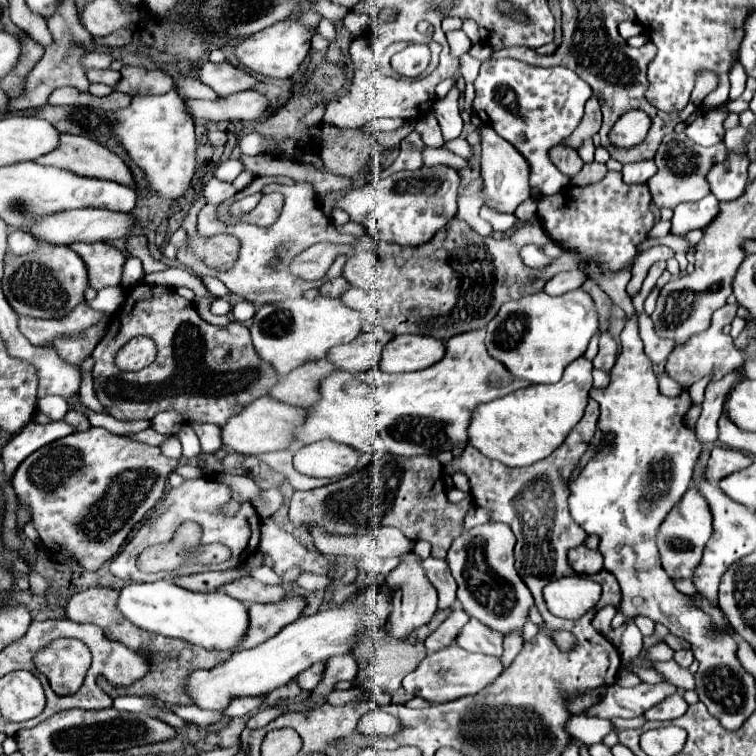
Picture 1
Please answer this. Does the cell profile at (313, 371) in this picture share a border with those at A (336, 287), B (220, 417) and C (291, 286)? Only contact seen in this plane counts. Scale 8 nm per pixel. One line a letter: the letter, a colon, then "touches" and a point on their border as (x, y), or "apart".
A: apart
B: touches (273, 386)
C: apart

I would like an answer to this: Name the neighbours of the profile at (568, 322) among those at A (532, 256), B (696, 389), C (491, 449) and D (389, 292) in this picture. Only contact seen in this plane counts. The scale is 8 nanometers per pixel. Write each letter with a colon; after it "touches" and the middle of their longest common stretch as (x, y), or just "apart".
A: apart
B: apart
C: touches (561, 376)
D: touches (509, 300)

